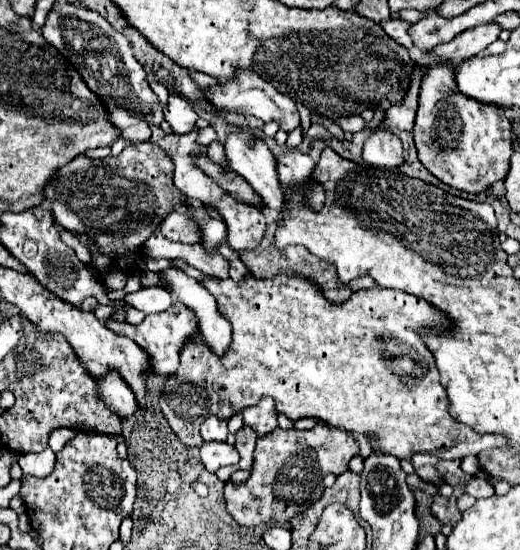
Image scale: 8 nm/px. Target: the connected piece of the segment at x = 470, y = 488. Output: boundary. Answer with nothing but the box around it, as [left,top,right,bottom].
[465,477,495,499]

